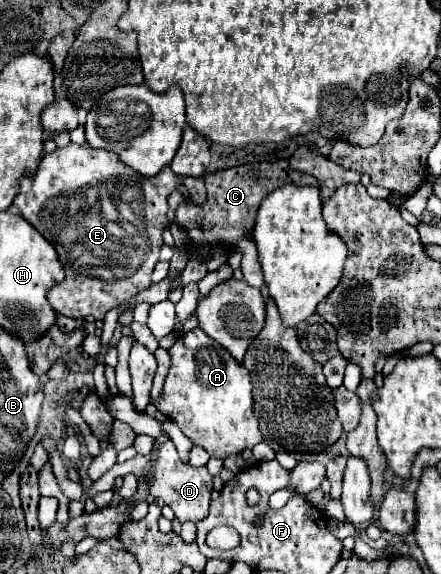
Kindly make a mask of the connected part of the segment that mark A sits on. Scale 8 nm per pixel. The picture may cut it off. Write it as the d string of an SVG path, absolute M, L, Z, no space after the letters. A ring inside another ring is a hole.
M200 327L180 335L176 343L168 349L170 353L170 371L164 383L164 393L158 403L158 409L170 417L172 421L178 423L182 433L192 439L194 445L200 445L202 449L208 451L210 457L224 459L232 453L242 453L246 447L254 447L260 443L264 437L260 433L258 419L252 413L252 383L250 383L250 373L248 369L236 361L220 343L210 339Z

